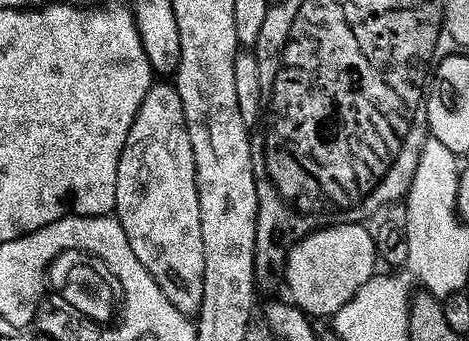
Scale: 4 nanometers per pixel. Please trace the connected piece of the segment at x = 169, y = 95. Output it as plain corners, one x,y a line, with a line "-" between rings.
170,82
151,83
148,94
144,94
144,102
140,102
140,110
132,122
132,130
128,130
128,138
124,142
124,150
120,154
120,166
116,166
116,202
113,215
120,222
124,234
128,238
128,246
132,246
132,254
136,254
138,267
146,272
158,283
162,296
171,305
173,311
182,313
183,317
190,318
197,313
204,298
204,234
200,234
200,198
198,197
198,183
196,182
196,162
192,154
192,142
188,138
188,126
184,118
184,106
180,102
177,87

